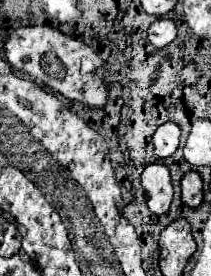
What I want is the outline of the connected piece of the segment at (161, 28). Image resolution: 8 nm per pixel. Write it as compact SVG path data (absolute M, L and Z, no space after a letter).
M158 19L148 27L148 41L158 49L164 49L174 39L176 39L176 25L170 19Z

